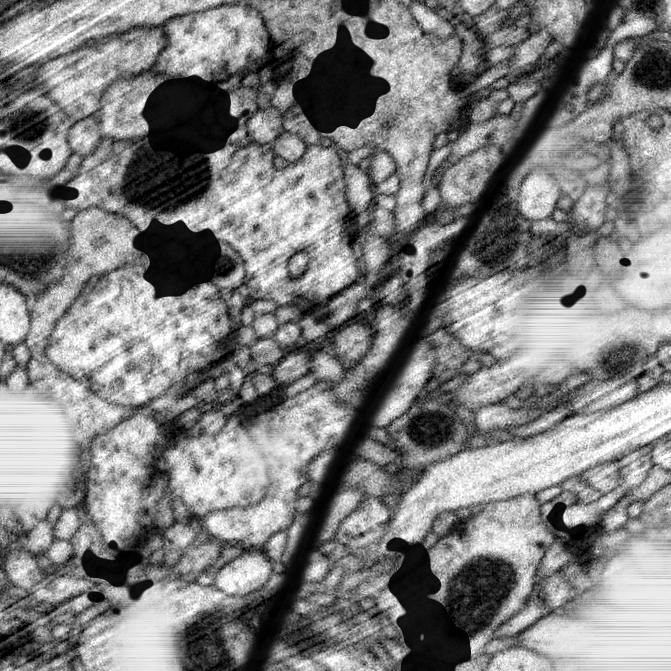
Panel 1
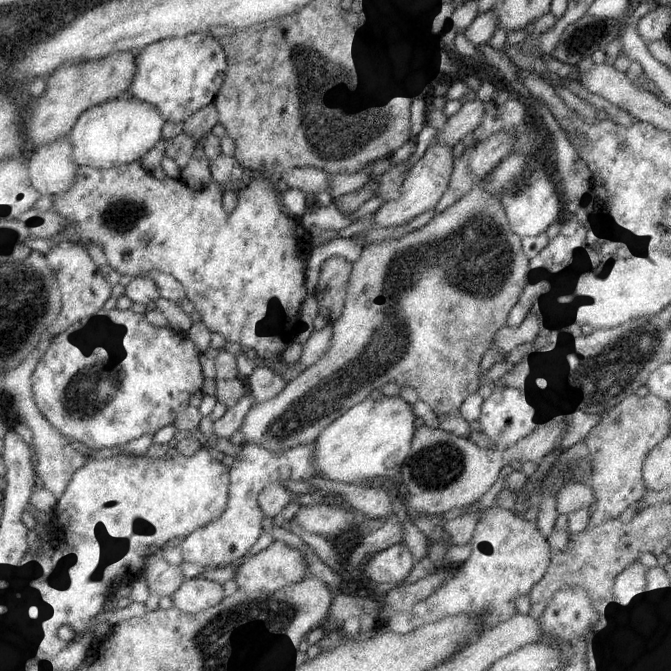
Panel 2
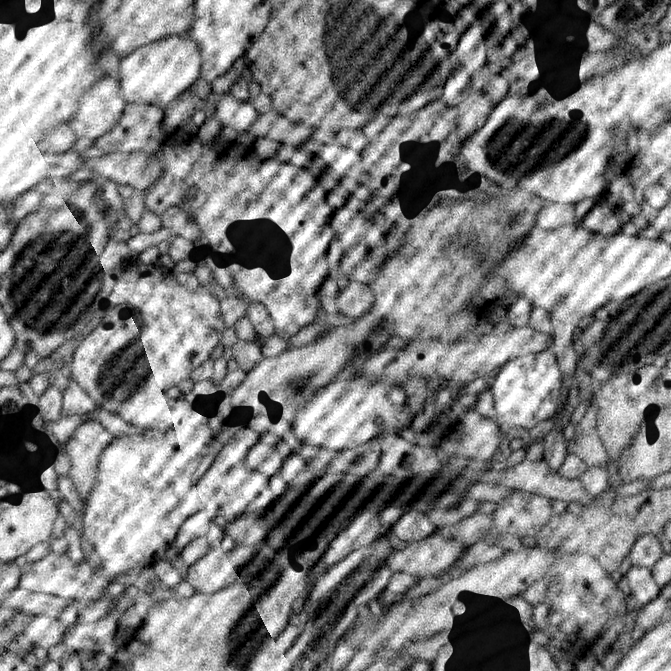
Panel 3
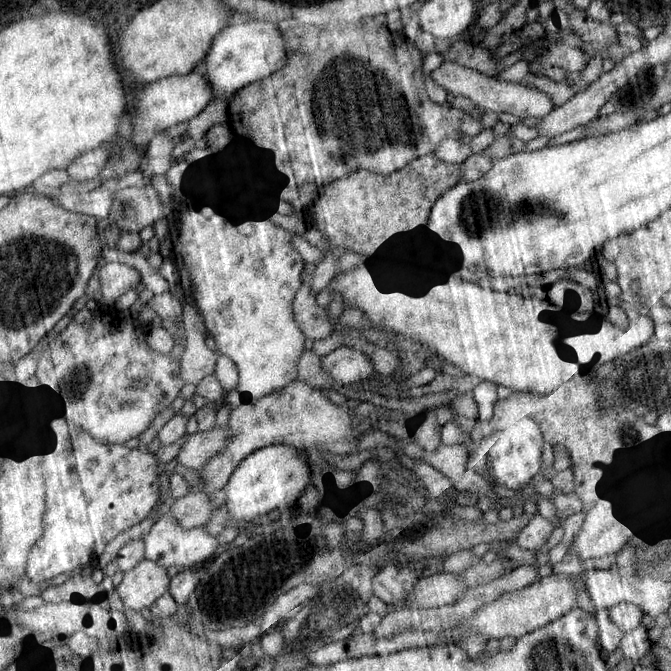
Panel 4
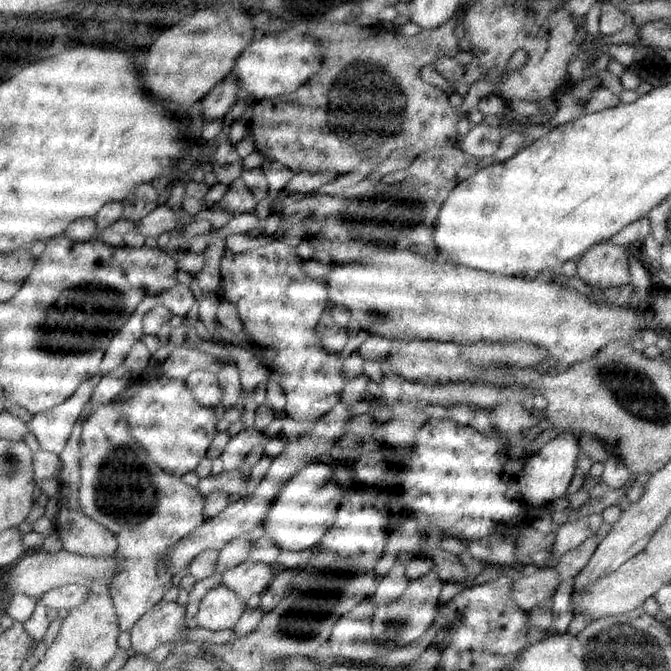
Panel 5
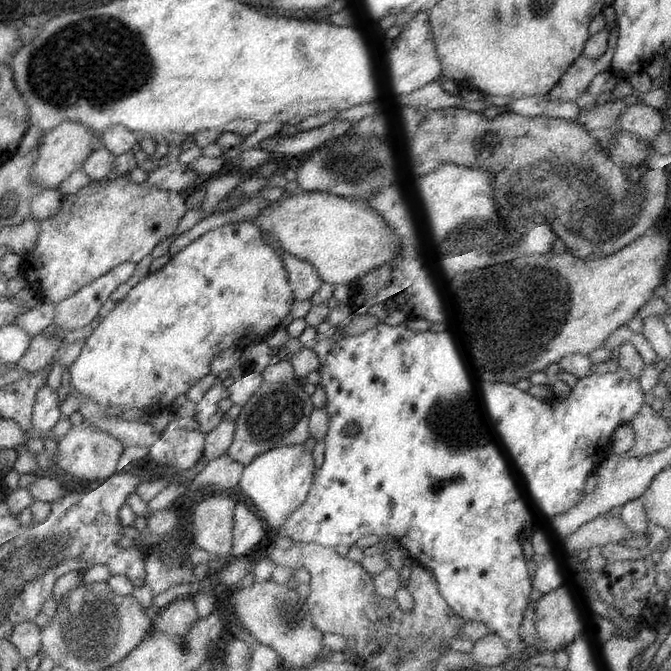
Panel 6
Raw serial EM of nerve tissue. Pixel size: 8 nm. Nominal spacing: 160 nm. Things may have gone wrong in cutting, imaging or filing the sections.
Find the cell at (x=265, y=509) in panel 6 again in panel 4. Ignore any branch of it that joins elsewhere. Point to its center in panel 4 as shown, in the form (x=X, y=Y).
(x=271, y=478)

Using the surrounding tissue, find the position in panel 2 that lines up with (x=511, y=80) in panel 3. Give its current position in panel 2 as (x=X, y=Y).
(x=479, y=114)

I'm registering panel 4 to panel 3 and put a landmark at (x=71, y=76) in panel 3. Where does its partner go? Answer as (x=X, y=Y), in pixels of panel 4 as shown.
(x=55, y=113)

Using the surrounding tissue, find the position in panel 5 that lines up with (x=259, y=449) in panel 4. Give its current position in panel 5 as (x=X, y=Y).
(x=317, y=464)

